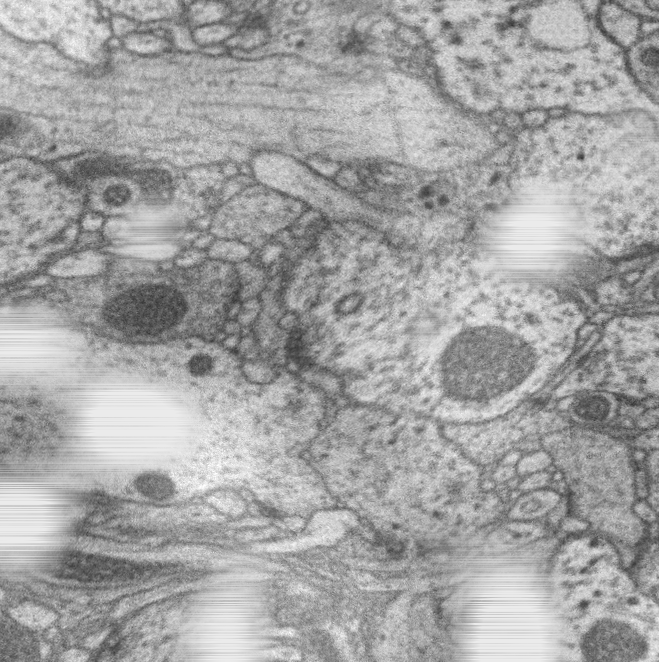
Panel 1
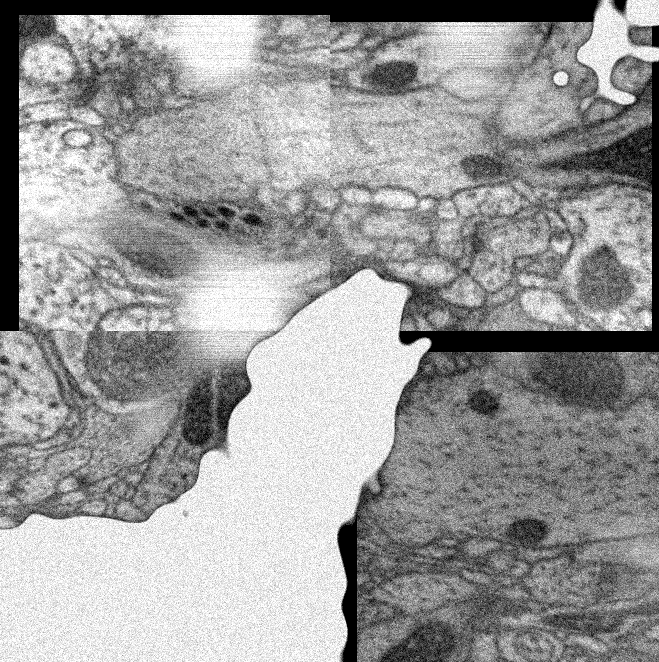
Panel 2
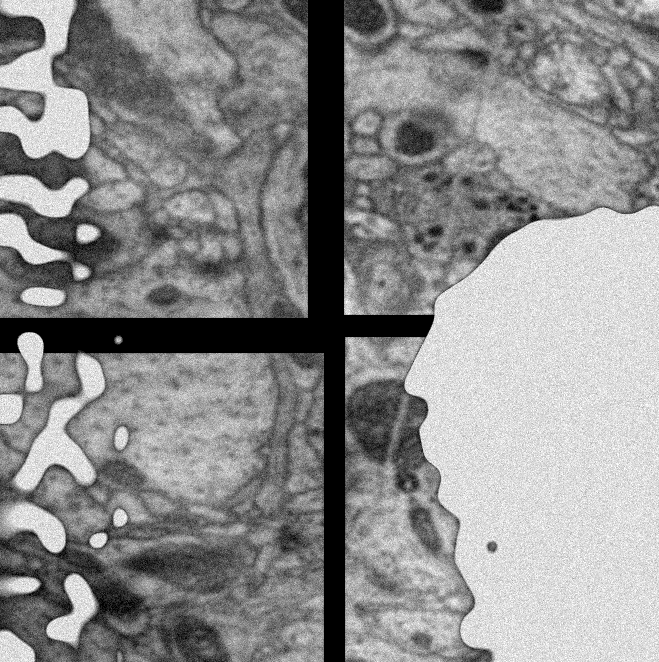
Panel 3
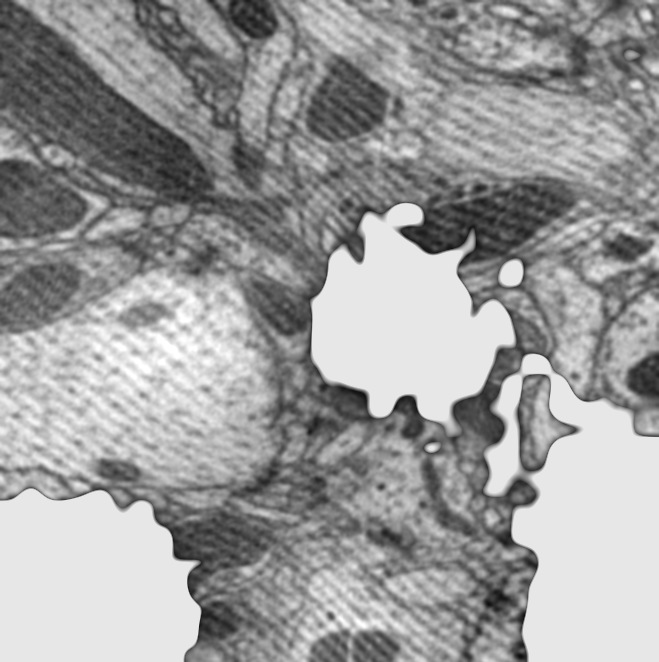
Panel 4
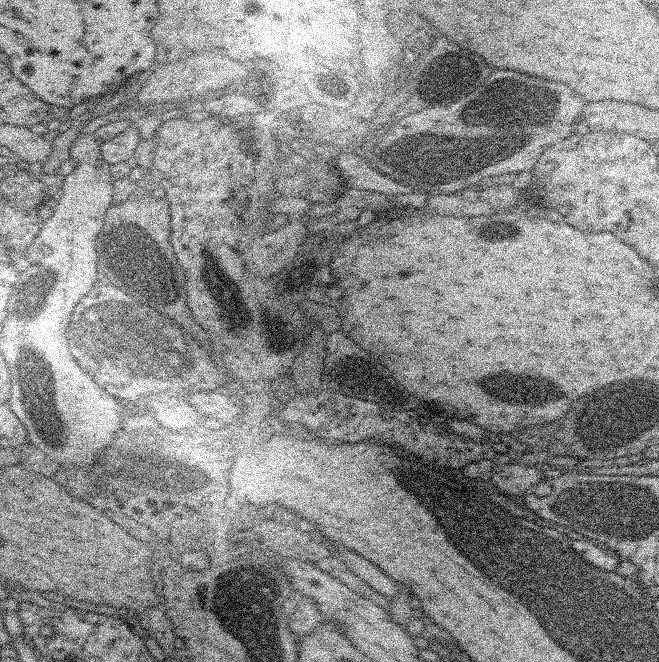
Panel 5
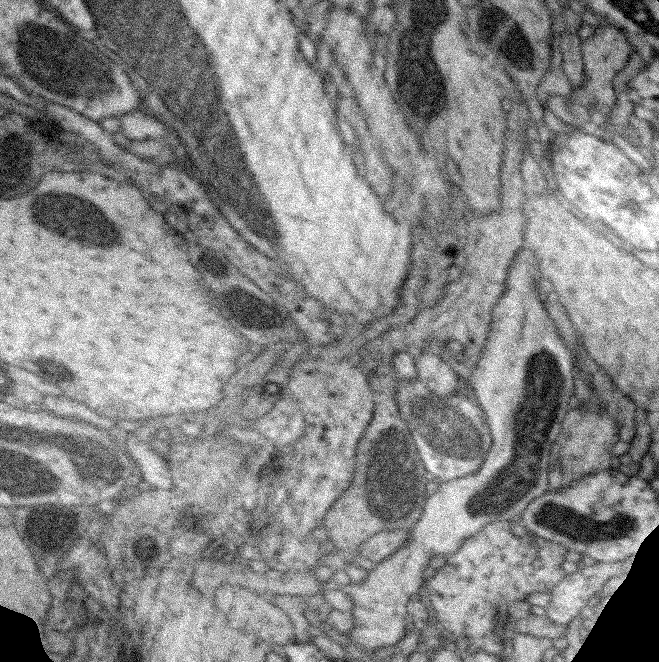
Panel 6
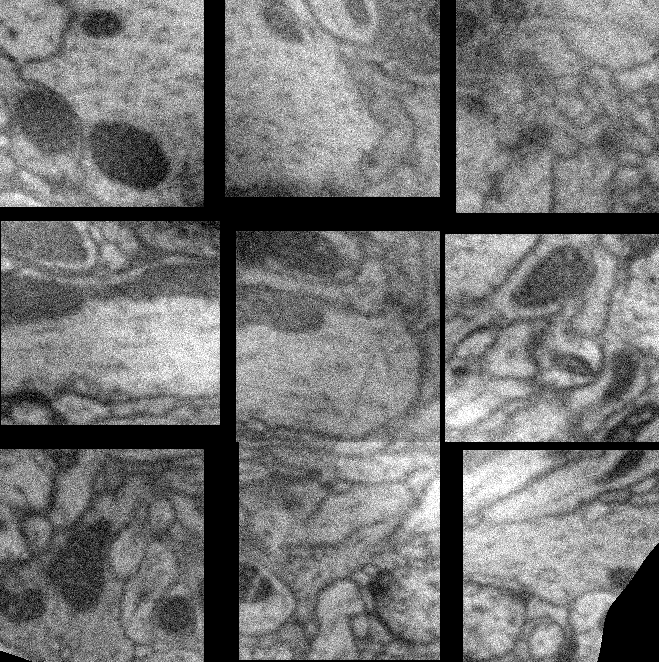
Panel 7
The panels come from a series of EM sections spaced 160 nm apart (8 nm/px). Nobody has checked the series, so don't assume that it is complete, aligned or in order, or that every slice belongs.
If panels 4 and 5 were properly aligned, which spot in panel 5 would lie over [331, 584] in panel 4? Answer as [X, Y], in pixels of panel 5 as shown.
[310, 86]

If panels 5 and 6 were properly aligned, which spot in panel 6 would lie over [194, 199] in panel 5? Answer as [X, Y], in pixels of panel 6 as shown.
[304, 497]

